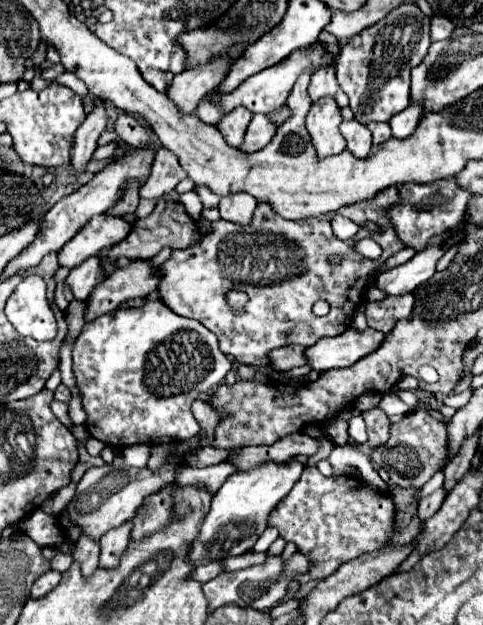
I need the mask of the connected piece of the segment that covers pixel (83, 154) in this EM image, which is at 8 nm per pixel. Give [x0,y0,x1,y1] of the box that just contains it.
[70,99,106,173]

